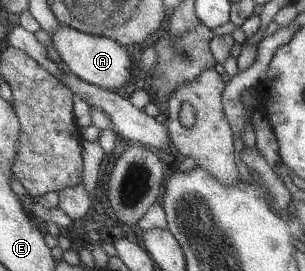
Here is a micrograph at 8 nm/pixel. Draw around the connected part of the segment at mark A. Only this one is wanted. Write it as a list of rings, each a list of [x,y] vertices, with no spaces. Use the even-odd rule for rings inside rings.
[[[61,25],[55,34],[52,35],[52,45],[59,53],[61,61],[67,64],[69,73],[79,77],[85,82],[94,84],[102,89],[117,91],[119,86],[127,84],[132,80],[131,58],[123,45],[110,38],[97,38],[95,35],[88,35]]]

